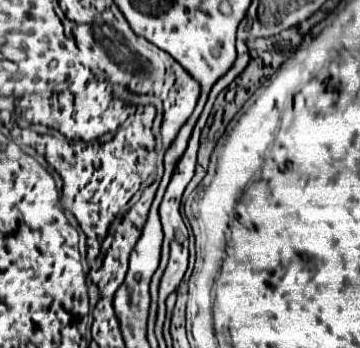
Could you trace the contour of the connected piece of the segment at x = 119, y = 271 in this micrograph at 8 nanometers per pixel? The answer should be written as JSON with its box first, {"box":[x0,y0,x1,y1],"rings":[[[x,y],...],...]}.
{"box":[90,255,127,300],"rings":[[[104,255],[101,267],[99,269],[94,269],[94,272],[90,273],[92,281],[99,287],[101,291],[102,299],[107,300],[113,299],[119,285],[123,283],[127,272],[125,272],[125,262],[107,262]]]}

